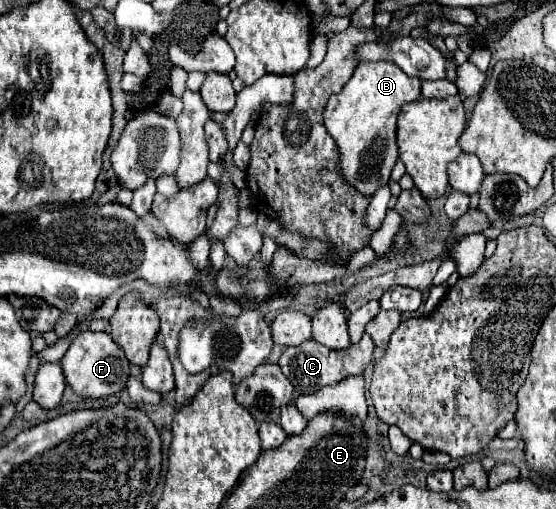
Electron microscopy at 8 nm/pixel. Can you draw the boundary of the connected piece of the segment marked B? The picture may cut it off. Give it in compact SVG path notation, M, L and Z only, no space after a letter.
M379 60L357 64L351 80L343 86L343 90L329 98L325 108L325 128L333 136L339 146L343 176L363 194L373 194L377 188L389 182L389 174L397 162L397 116L403 104L415 102L421 98L421 80L407 76L395 62Z

